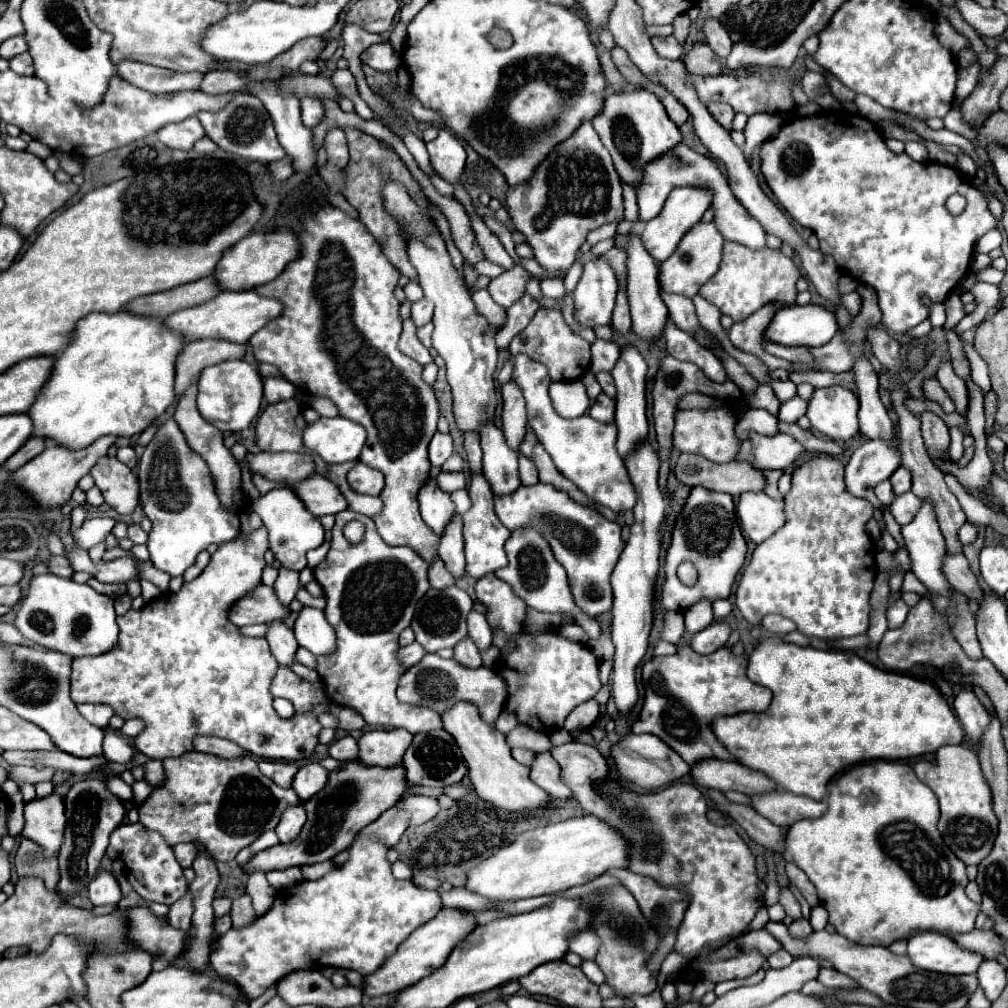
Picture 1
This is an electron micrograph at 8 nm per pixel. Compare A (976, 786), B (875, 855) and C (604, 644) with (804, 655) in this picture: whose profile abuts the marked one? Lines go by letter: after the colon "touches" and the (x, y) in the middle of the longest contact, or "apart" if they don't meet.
A: touches (944, 745)
B: touches (834, 777)
C: apart

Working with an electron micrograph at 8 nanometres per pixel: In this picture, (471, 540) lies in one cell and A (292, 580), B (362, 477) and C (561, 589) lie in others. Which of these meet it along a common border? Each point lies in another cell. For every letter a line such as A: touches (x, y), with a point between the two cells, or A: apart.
A: apart
B: apart
C: touches (505, 553)

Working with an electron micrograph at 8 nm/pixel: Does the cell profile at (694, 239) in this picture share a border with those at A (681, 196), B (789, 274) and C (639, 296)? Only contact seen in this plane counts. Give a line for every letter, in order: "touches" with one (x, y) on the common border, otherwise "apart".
A: touches (679, 242)
B: touches (716, 271)
C: touches (658, 276)

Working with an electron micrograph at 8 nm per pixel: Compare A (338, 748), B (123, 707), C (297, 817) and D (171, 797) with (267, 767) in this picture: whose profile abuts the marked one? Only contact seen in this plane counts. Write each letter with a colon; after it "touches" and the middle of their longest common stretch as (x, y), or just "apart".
A: apart
B: touches (277, 760)
C: apart
D: touches (271, 778)

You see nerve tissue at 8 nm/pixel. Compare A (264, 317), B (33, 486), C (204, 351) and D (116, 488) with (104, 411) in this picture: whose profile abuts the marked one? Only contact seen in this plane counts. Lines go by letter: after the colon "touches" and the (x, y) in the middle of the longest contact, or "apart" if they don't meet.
A: touches (175, 330)
B: touches (83, 446)
C: touches (175, 370)
D: apart

